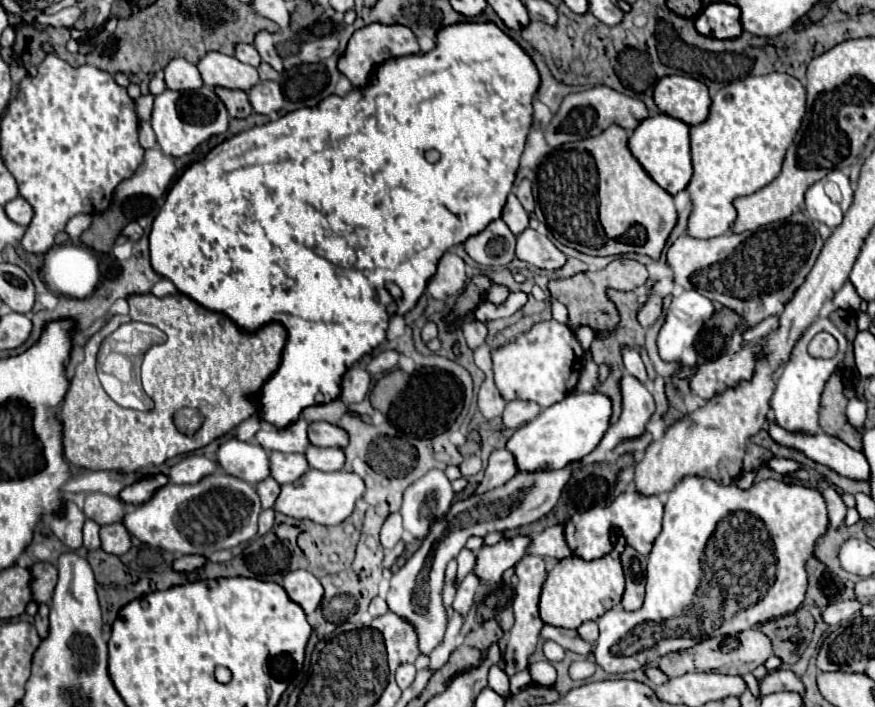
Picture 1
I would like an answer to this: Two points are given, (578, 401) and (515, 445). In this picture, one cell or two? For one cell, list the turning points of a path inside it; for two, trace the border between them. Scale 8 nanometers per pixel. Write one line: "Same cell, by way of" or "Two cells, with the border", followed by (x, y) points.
Same cell, by way of (548, 427)

